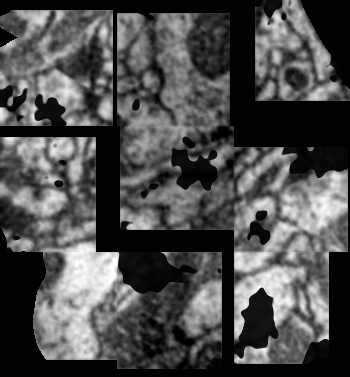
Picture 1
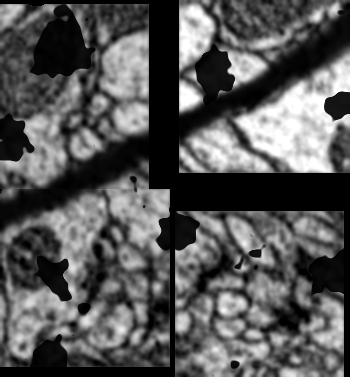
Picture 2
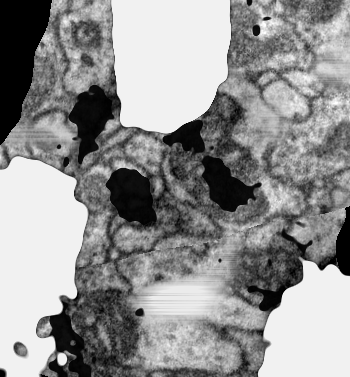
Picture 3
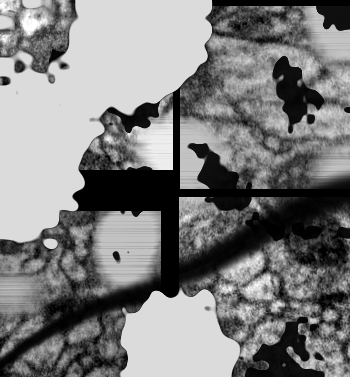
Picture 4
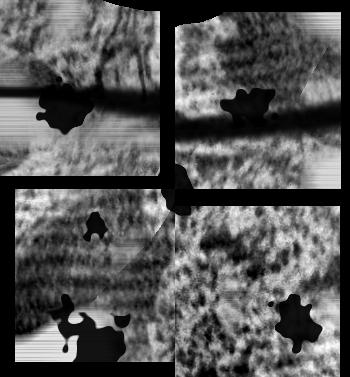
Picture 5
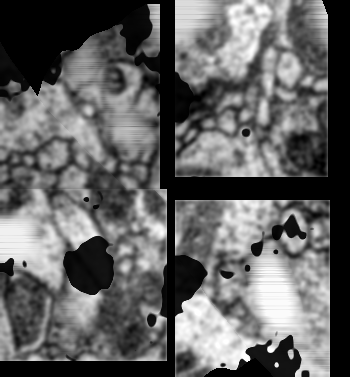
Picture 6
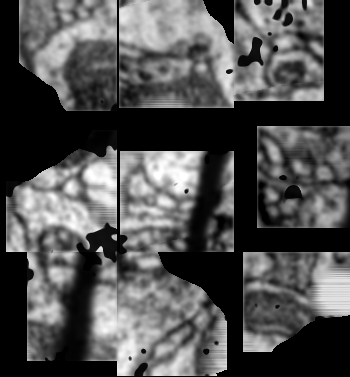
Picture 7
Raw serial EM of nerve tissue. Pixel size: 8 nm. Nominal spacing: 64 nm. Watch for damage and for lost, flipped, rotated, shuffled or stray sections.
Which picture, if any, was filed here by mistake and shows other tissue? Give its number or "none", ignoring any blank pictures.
5

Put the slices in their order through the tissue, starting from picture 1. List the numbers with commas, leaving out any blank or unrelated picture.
1, 2, 7, 6, 3, 4

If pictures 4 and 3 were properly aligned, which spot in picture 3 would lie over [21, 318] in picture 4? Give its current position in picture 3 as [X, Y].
[69, 64]

